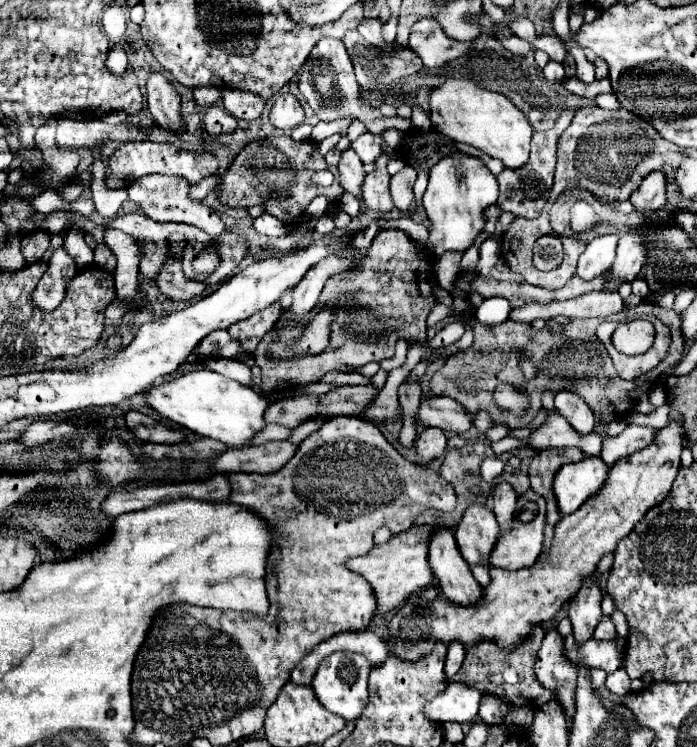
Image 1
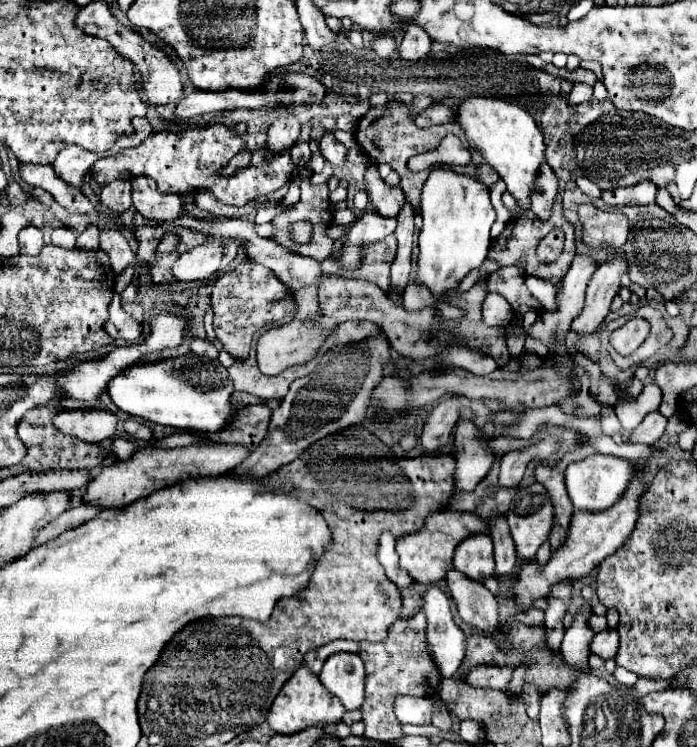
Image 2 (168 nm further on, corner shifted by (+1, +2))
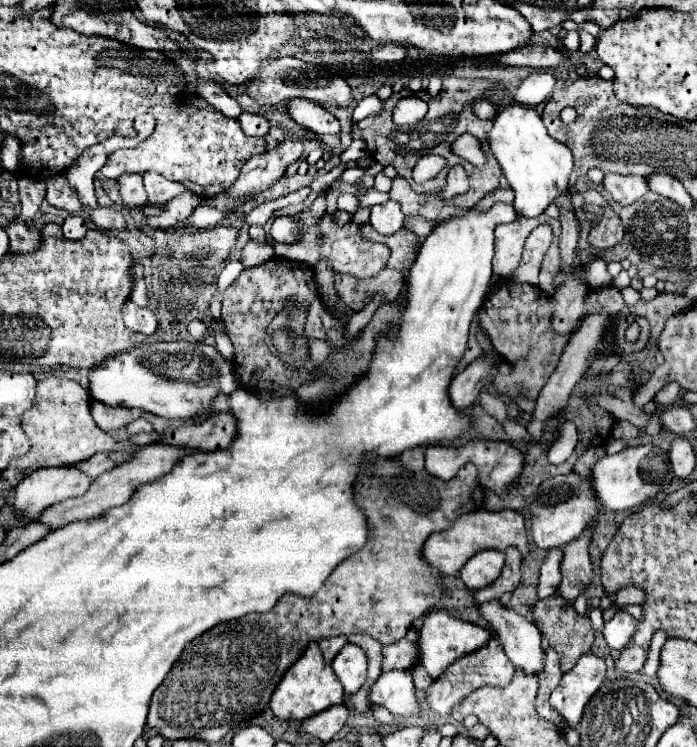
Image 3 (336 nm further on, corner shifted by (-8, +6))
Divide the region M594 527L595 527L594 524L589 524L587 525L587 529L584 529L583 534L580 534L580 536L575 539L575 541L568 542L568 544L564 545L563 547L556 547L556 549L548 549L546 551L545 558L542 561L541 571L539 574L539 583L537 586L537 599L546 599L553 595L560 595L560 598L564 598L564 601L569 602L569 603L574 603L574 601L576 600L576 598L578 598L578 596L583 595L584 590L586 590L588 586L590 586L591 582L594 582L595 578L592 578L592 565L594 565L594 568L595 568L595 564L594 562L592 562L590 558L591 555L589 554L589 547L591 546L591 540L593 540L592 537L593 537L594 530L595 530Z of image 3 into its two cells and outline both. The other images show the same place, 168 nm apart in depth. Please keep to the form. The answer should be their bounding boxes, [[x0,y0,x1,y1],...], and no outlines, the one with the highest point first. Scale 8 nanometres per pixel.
[[555,524,595,603],[537,547,563,599]]

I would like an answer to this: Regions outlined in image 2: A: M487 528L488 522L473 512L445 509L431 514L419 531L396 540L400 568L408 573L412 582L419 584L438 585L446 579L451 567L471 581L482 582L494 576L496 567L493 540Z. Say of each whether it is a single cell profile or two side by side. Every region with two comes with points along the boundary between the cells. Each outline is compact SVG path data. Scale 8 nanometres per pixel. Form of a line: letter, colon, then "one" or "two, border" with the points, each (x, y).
A: two, border (486, 532), (473, 533), (454, 549), (452, 557), (453, 566)

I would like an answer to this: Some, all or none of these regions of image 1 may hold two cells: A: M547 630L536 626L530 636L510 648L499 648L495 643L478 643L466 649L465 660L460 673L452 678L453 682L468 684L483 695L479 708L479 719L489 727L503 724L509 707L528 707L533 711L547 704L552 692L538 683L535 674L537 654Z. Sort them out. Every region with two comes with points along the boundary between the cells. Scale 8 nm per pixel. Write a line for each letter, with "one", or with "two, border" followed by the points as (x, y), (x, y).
A: two, border (483, 695), (485, 693), (494, 695), (509, 706)

